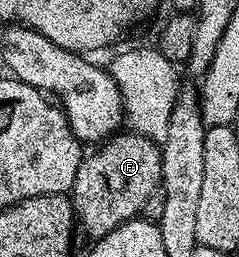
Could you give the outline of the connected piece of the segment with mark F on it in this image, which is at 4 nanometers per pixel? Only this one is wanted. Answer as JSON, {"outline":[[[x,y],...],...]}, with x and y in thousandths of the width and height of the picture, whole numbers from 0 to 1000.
{"outline":[[[498,514],[393,584],[406,588],[339,634],[297,782],[335,875],[343,864],[377,930],[402,934],[448,918],[485,879],[577,844],[615,770],[669,728],[674,572],[590,521]]]}

